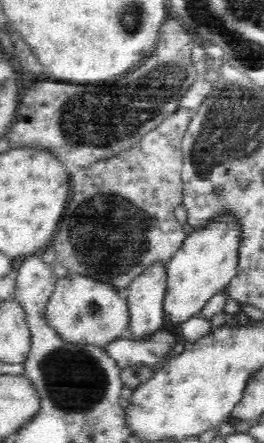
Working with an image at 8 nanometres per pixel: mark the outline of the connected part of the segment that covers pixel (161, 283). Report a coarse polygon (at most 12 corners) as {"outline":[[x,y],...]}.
{"outline":[[151,263],[124,295],[134,338],[168,330],[167,269]]}

